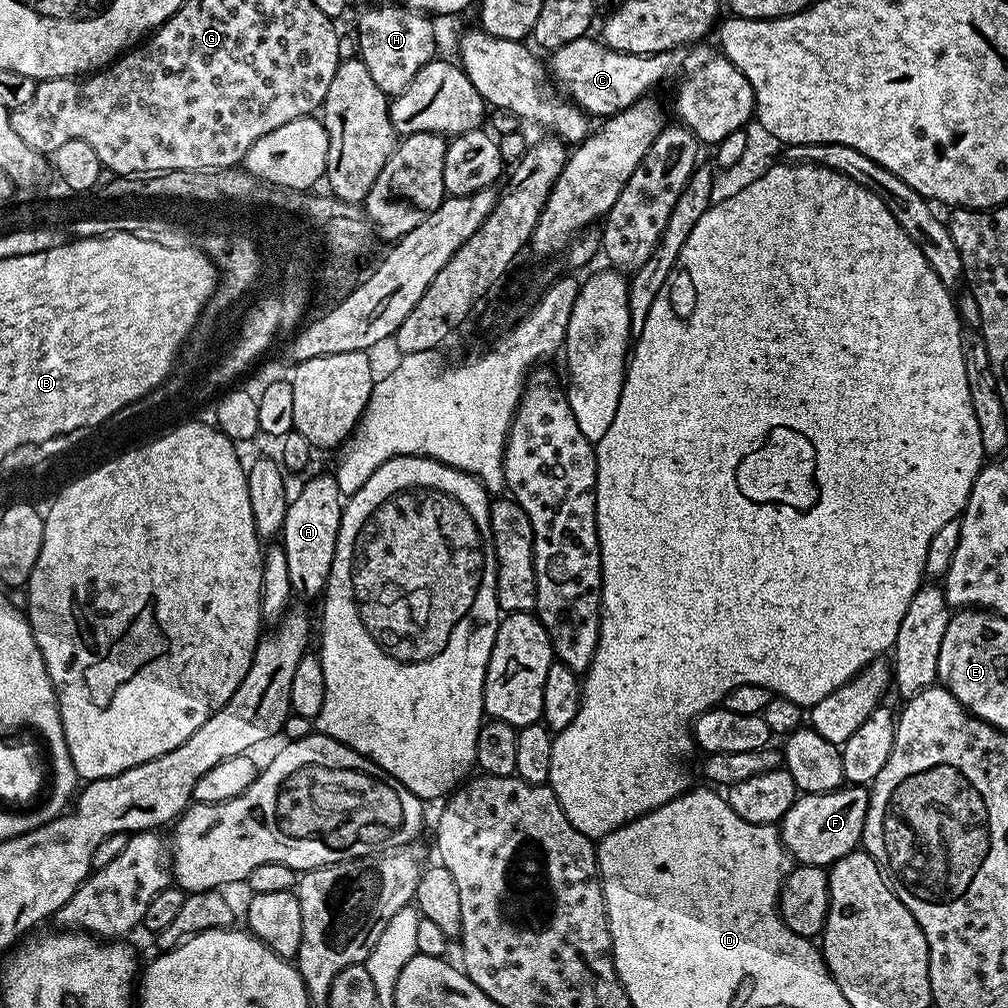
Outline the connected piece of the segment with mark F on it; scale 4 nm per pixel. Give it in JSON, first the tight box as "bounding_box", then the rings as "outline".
{"bounding_box":[778,786,869,866],"outline":[[[841,786],[834,792],[810,792],[797,795],[796,801],[778,821],[780,841],[796,864],[830,866],[838,858],[857,851],[864,839],[869,789]]]}

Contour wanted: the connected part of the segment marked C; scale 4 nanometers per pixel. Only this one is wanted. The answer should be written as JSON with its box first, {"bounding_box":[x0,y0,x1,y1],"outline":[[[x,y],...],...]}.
{"bounding_box":[548,36,756,146],"outline":[[[587,36],[582,39],[574,39],[555,49],[551,53],[550,66],[548,70],[552,79],[566,92],[564,93],[577,108],[593,117],[607,118],[621,112],[623,108],[629,108],[634,102],[645,99],[649,95],[648,88],[663,82],[667,76],[672,76],[679,70],[684,77],[680,80],[680,85],[676,88],[676,116],[675,118],[681,125],[684,125],[696,136],[701,145],[715,146],[726,138],[726,134],[734,134],[745,127],[744,123],[753,119],[756,111],[754,102],[754,90],[742,74],[728,61],[728,57],[721,54],[715,47],[700,48],[704,46],[692,46],[683,53],[684,57],[680,60],[681,53],[673,50],[670,52],[655,52],[653,56],[635,56],[625,52],[615,52],[613,48],[607,48],[599,39]]]}

